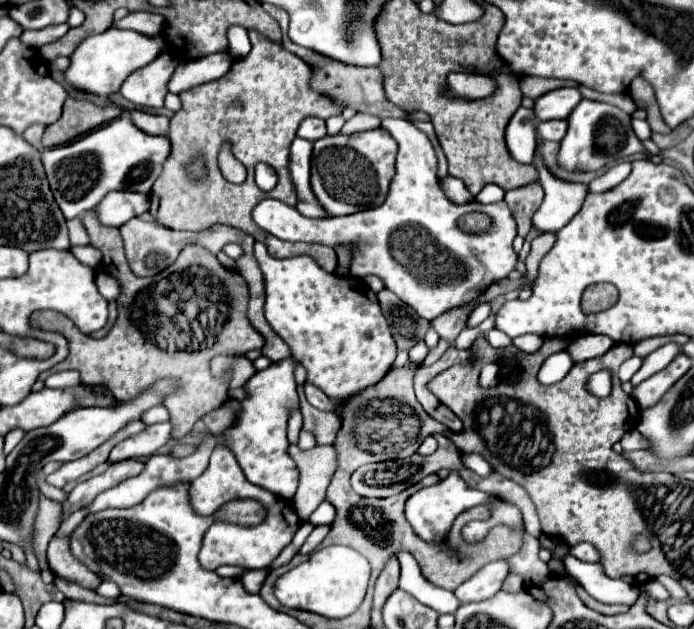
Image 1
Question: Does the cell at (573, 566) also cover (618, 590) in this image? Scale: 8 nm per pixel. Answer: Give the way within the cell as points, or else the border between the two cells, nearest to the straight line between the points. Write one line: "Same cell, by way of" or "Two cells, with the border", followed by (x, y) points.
Same cell, by way of (596, 578)

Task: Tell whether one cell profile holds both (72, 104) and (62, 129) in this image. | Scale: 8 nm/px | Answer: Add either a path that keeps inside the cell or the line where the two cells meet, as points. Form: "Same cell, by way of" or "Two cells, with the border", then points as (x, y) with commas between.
Same cell, by way of (66, 117)

